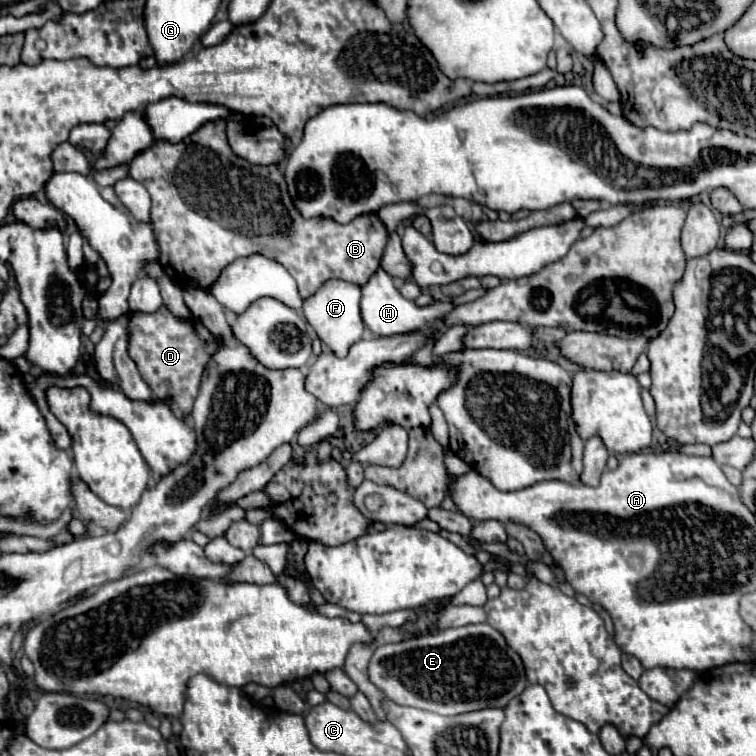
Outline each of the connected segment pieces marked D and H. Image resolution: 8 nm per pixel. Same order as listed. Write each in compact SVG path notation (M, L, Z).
M166 305L156 313L132 313L128 333L128 355L136 363L142 379L160 401L168 401L168 405L172 405L172 413L176 413L176 417L188 419L204 367L212 353L222 345L218 337L196 319L178 319Z
M378 269L368 283L362 287L362 301L360 301L360 309L362 309L362 321L366 325L368 331L372 331L378 337L392 337L392 335L404 335L404 333L416 333L420 329L426 327L434 327L434 323L446 315L454 305L452 303L440 303L434 301L430 305L416 305L414 301L408 301L400 295L400 291L394 287L392 277Z

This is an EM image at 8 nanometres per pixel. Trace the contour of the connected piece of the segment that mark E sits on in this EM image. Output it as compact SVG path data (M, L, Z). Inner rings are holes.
M488 623L464 625L432 635L418 635L400 643L380 645L370 659L368 675L390 701L440 715L502 709L526 687L520 657Z

